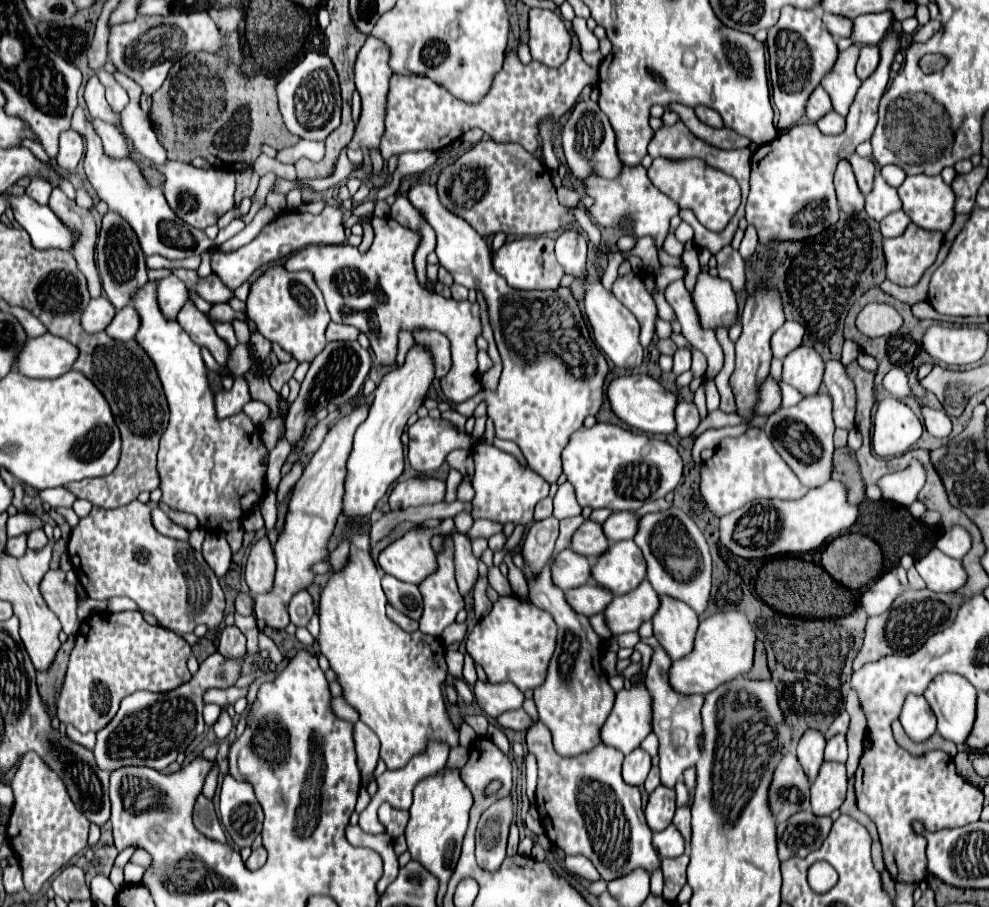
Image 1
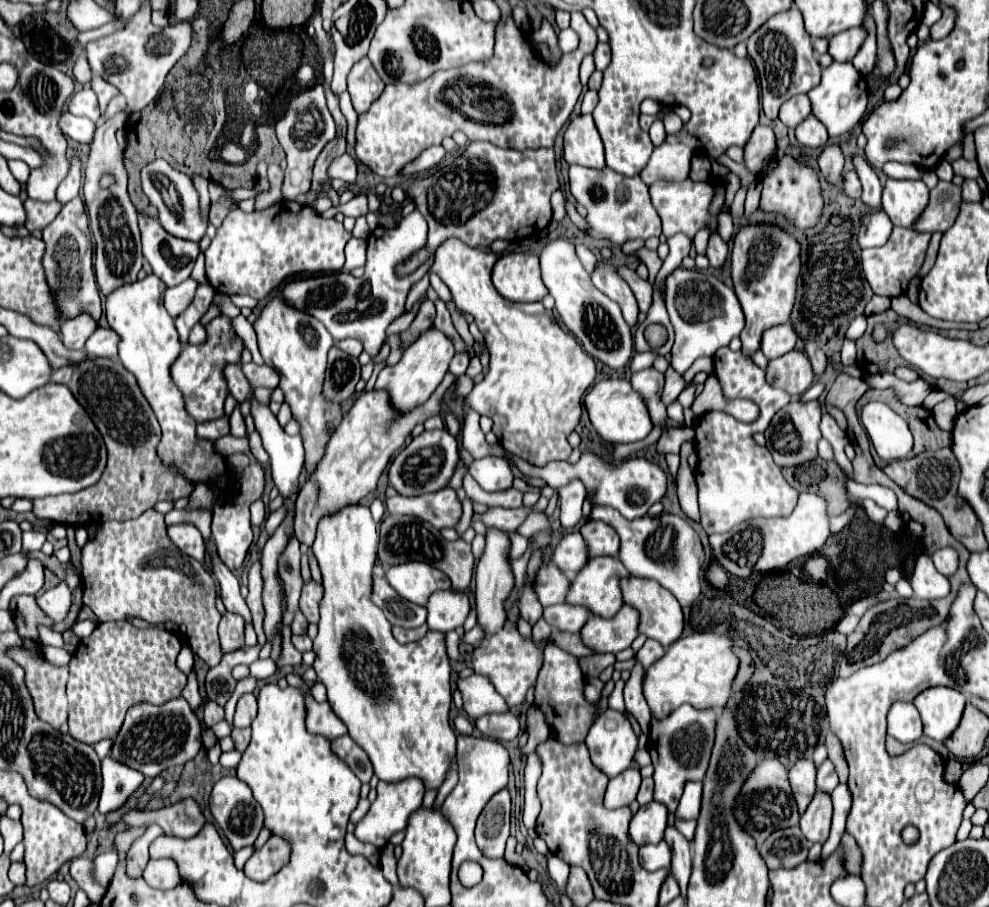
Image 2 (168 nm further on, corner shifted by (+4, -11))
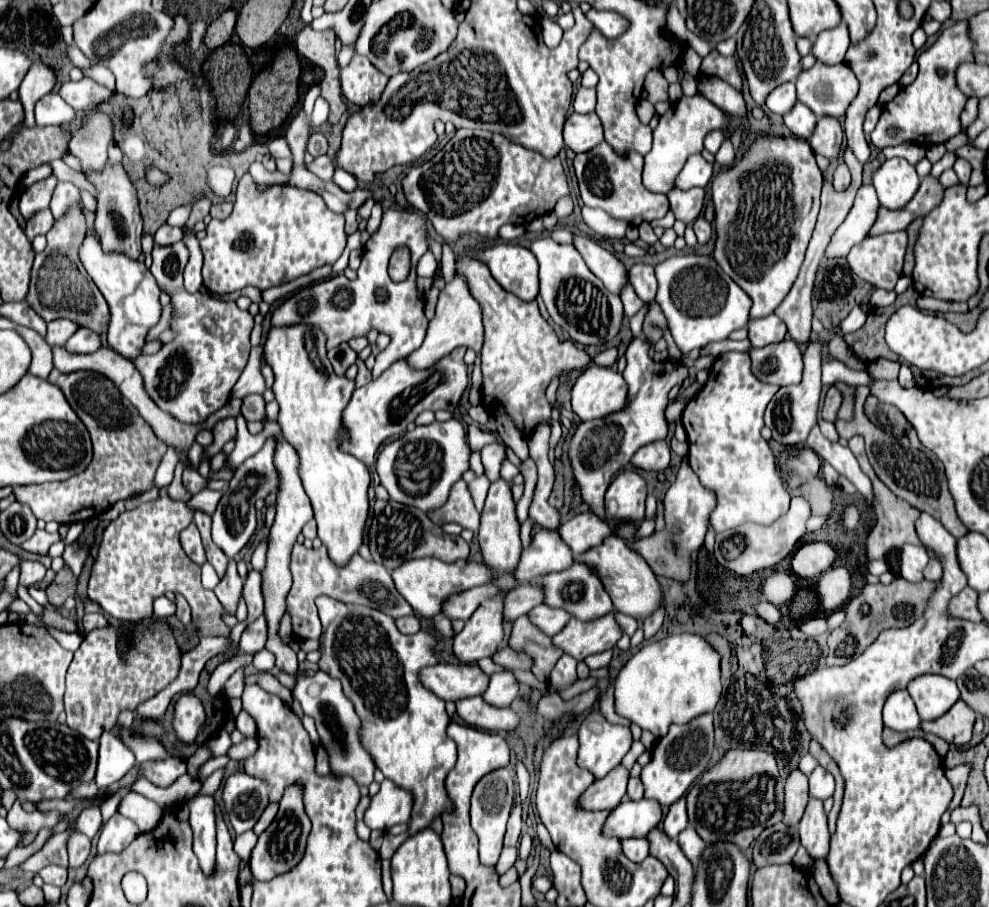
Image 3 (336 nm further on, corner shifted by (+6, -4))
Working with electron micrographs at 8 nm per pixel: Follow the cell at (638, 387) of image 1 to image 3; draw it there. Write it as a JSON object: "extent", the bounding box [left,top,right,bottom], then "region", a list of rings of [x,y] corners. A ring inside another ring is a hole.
{"extent":[571,368,627,420],"region":[[[585,368],[571,390],[573,412],[581,420],[615,414],[627,406],[627,382],[613,368]]]}

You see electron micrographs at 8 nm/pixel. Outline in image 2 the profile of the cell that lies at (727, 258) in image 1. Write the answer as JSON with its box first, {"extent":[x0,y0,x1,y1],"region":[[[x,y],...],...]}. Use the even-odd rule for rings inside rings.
{"extent":[707,233,729,267],"region":[[[713,233],[709,237],[709,243],[707,243],[707,259],[711,263],[711,267],[721,267],[725,263],[725,257],[729,255],[729,249],[727,249],[727,243],[717,235]]]}

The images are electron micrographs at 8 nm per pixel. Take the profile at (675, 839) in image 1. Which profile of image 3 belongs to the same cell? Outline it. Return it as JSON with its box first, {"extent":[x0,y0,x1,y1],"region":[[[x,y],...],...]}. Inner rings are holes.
{"extent":[623,838,649,862],"region":[[[647,838],[623,840],[623,854],[633,862],[643,862],[649,856],[649,840]]]}

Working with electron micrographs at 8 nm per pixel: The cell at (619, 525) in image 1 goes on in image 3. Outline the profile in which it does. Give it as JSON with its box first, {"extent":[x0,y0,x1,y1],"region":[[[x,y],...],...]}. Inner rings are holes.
{"extent":[559,512,611,556],"region":[[[581,512],[575,518],[561,524],[559,534],[569,544],[571,552],[575,556],[581,556],[589,548],[595,548],[595,544],[601,544],[611,534],[611,528],[593,512]]]}

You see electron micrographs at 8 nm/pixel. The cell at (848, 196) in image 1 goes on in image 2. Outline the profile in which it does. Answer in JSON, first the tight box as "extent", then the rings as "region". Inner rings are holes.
{"extent":[819,145,843,183],"region":[[[825,145],[825,149],[821,151],[819,159],[819,169],[821,173],[825,175],[827,181],[835,183],[841,179],[841,173],[843,173],[843,151],[839,145]]]}

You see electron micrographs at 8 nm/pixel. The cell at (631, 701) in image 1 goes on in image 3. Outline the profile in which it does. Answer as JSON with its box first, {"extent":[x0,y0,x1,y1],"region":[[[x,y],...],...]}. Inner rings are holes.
{"extent":[579,710,633,778],"region":[[[599,710],[585,716],[579,726],[579,756],[581,768],[603,778],[609,770],[621,764],[633,744],[631,730],[621,724],[609,724]]]}

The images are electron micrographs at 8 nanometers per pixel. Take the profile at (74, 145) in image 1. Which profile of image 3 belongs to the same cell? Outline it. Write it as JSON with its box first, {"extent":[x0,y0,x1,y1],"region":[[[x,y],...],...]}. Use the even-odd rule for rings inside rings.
{"extent":[51,182,79,218],"region":[[[59,182],[55,192],[53,192],[53,200],[51,200],[51,212],[55,218],[63,216],[63,212],[67,210],[69,204],[79,200],[79,188],[73,182]]]}

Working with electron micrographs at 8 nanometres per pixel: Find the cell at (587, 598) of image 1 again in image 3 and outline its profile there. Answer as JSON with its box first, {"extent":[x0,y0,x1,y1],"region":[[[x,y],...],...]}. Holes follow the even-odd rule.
{"extent":[529,604,571,636],"region":[[[539,604],[531,610],[529,618],[547,636],[555,636],[567,626],[567,620],[571,616],[567,616],[567,612],[563,612],[563,608],[547,608],[547,604]]]}

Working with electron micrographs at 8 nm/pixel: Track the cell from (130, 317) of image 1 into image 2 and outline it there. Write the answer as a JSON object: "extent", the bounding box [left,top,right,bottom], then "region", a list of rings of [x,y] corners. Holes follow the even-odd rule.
{"extent":[85,323,117,359],"region":[[[103,323],[87,339],[85,351],[89,355],[95,355],[95,357],[111,357],[111,359],[115,359],[117,357],[117,335],[113,335],[111,327],[107,327]]]}

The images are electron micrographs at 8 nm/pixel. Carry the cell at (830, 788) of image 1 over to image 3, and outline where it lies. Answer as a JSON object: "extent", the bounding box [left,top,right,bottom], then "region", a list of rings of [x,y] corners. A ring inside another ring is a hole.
{"extent":[799,798,829,858],"region":[[[809,798],[807,810],[799,822],[799,836],[801,844],[807,852],[817,858],[827,858],[829,852],[829,828],[827,828],[827,814],[823,810],[823,802]]]}

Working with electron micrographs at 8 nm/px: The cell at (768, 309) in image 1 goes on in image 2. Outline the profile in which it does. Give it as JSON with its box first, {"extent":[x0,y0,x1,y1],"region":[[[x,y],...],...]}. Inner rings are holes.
{"extent":[731,223,801,355],"region":[[[741,223],[733,237],[731,279],[741,301],[747,325],[741,333],[743,353],[751,355],[761,347],[761,335],[767,327],[789,321],[797,281],[801,275],[801,243],[785,229],[769,223]]]}

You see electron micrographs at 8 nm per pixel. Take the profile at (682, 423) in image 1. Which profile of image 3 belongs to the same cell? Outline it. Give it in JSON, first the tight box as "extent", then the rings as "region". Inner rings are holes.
{"extent":[631,440,671,470],"region":[[[657,440],[639,448],[631,464],[641,470],[665,470],[669,466],[669,454],[671,454],[669,444],[665,440]]]}

